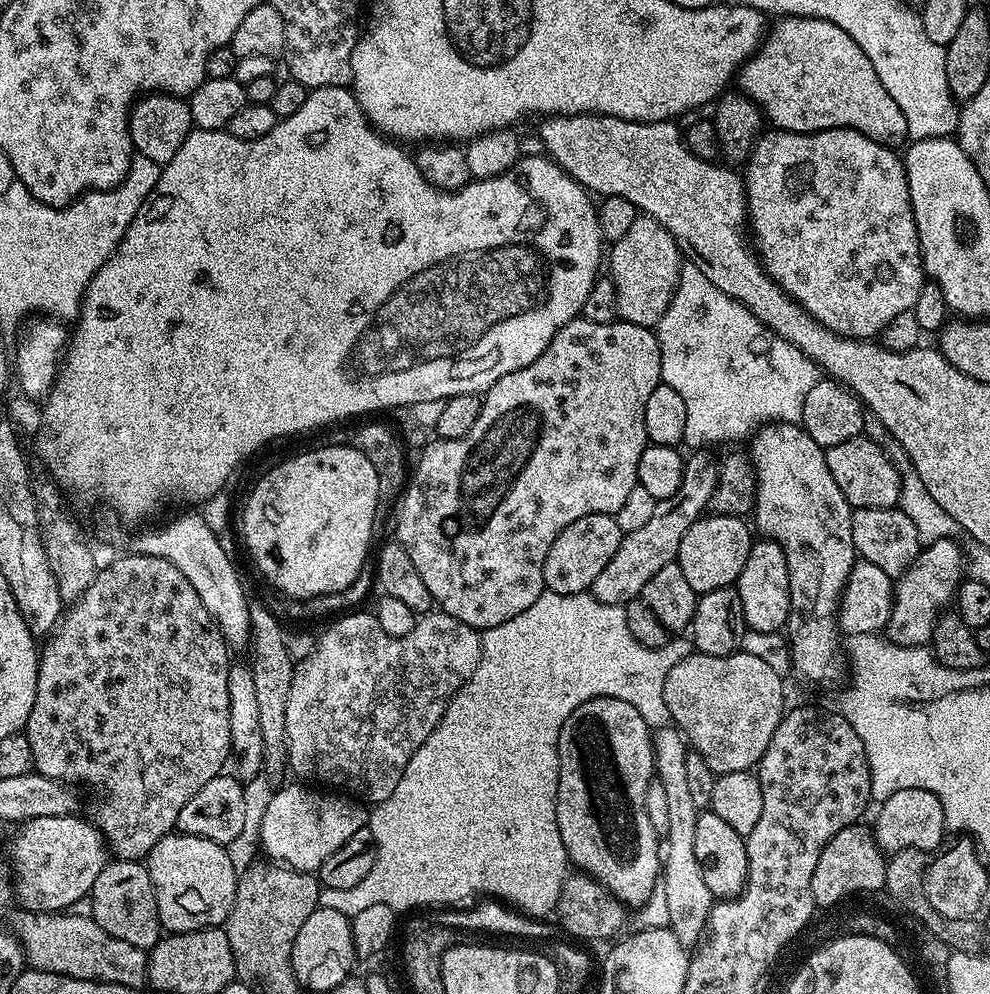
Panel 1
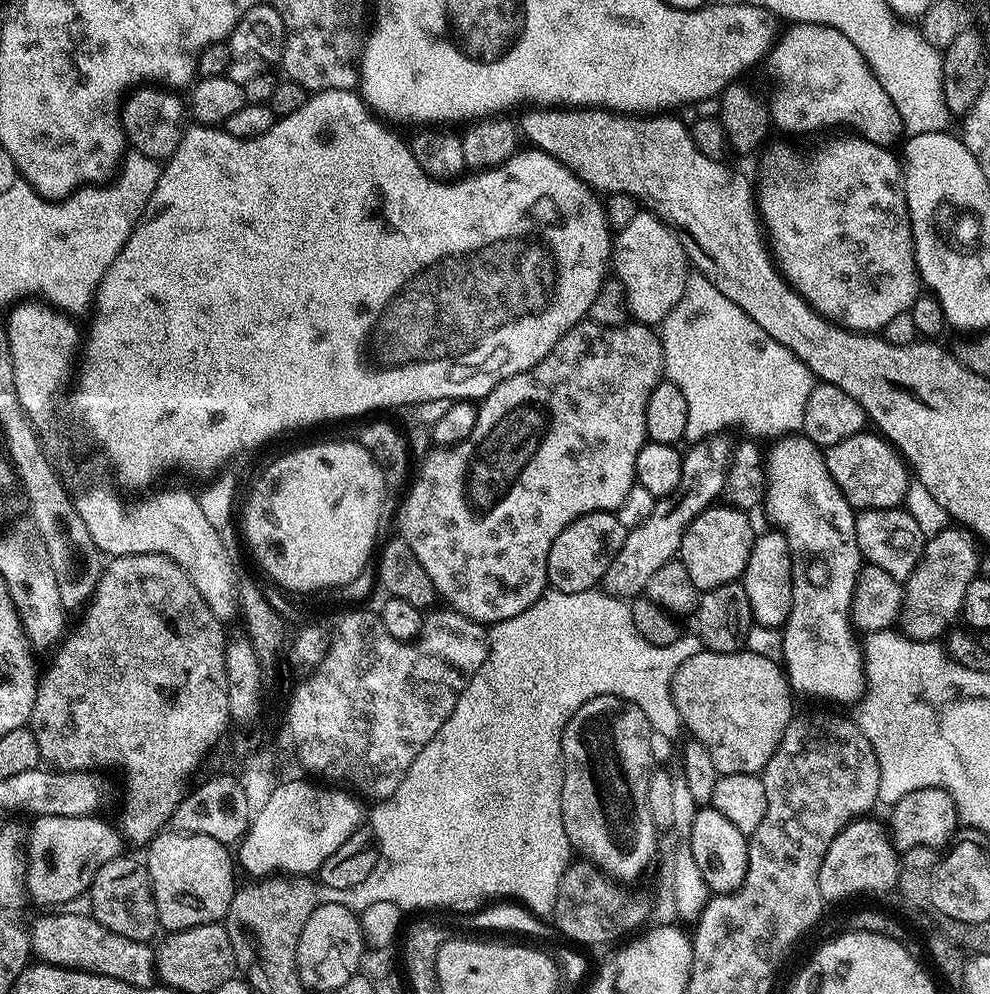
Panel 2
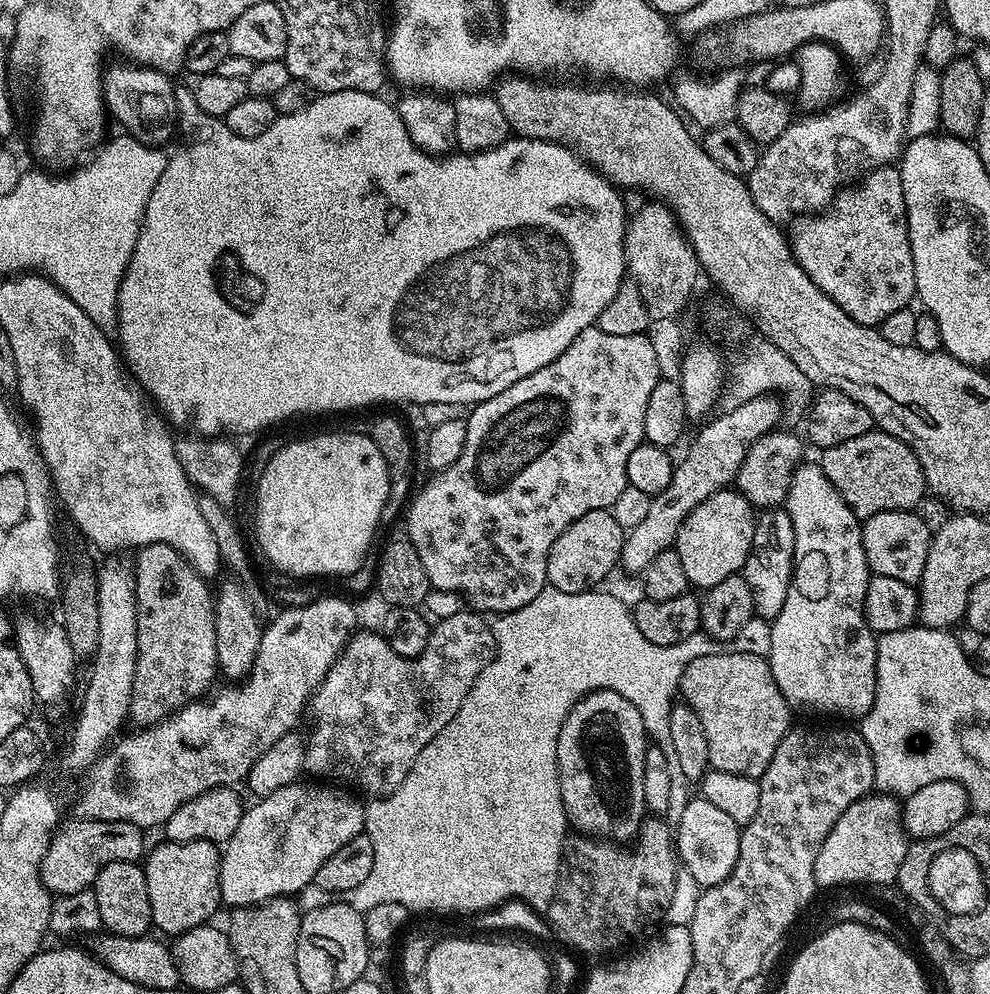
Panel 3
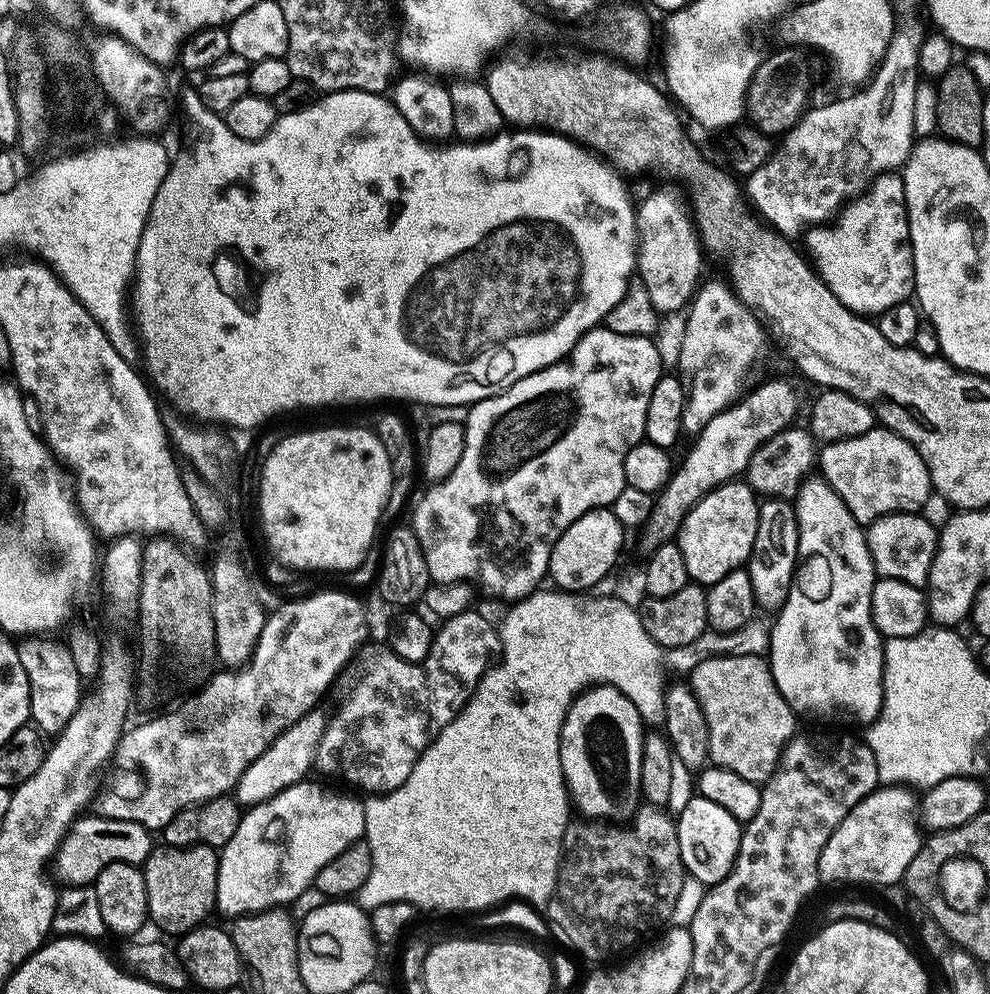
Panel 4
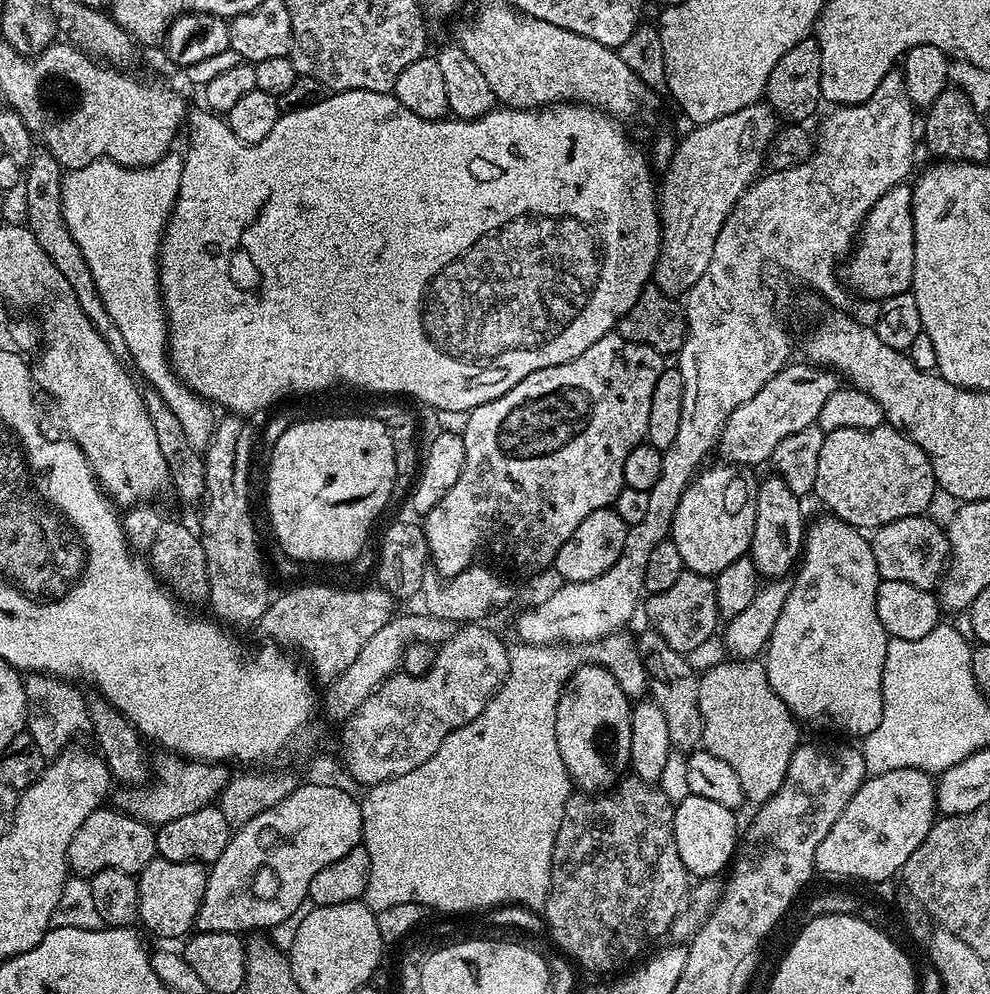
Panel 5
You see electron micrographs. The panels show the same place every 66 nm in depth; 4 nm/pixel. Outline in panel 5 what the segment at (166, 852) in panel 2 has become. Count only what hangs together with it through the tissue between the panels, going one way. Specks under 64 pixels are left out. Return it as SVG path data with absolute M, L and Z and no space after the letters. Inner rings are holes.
M154 859L145 868L139 869L140 886L139 923L145 924L156 936L187 937L193 931L192 923L197 923L200 907L208 889L208 872L203 863L170 862Z

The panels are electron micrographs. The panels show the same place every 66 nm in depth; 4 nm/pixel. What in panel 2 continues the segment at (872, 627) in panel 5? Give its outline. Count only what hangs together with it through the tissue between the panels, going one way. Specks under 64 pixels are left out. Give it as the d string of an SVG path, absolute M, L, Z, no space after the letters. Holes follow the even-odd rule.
M789 434L783 438L777 439L775 441L774 452L771 456L769 455L766 467L767 467L767 494L763 501L763 511L768 511L768 516L773 520L775 527L779 531L783 532L785 538L792 538L792 543L797 546L802 546L803 549L808 549L811 552L825 552L829 553L829 557L824 561L825 566L820 566L815 569L814 583L817 586L817 591L815 592L815 598L808 598L803 601L804 608L800 606L794 606L788 616L788 620L785 621L782 627L782 637L784 642L784 648L782 651L782 667L786 673L788 679L788 686L792 689L793 693L800 694L800 692L805 692L808 696L813 696L816 700L833 700L836 704L852 704L855 705L857 701L863 697L866 691L866 681L864 678L864 650L861 641L858 639L856 641L856 636L858 636L857 629L853 627L852 623L852 595L856 589L856 579L860 577L862 571L862 557L860 551L858 550L858 538L856 537L856 518L857 513L849 506L846 502L845 496L842 494L841 490L838 489L837 483L834 482L834 478L830 477L830 470L826 467L825 458L823 451L817 448L816 445L809 442L807 436L803 434Z

